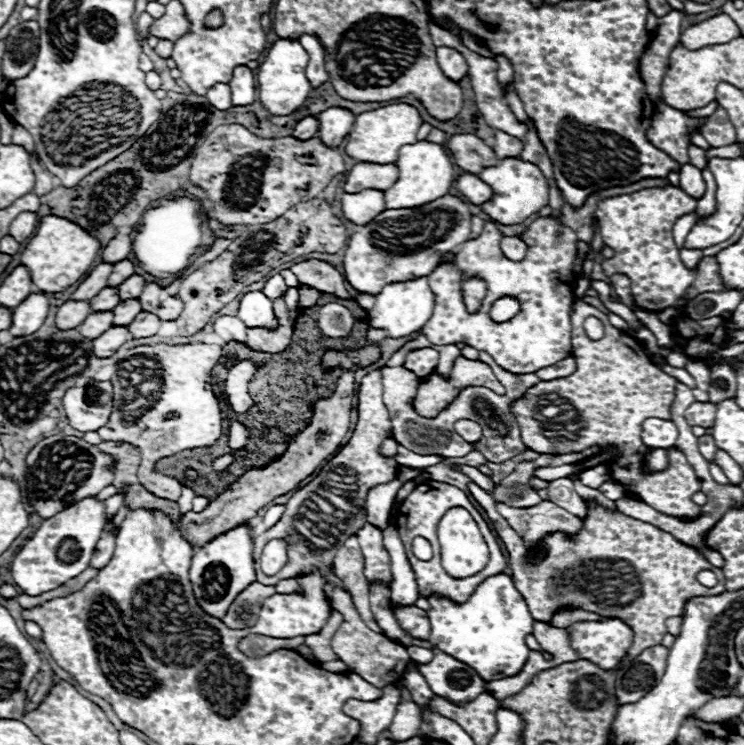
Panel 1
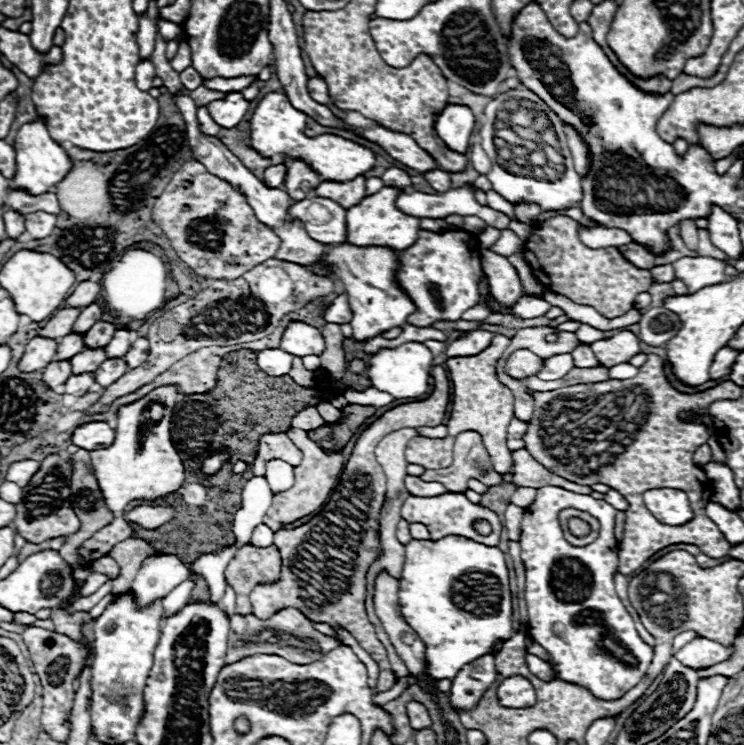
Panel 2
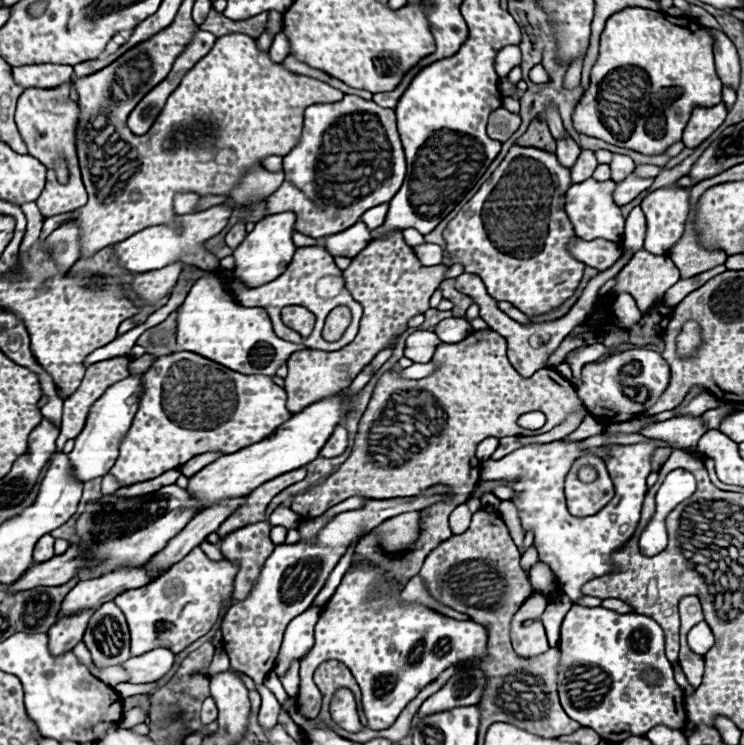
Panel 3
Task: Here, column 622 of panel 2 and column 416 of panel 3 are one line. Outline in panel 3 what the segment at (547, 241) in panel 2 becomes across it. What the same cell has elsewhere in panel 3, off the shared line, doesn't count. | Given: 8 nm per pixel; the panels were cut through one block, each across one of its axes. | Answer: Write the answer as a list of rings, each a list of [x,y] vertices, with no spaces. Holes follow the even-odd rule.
[[[400,230],[386,238],[372,240],[358,256],[352,258],[352,264],[344,270],[346,288],[350,290],[354,300],[364,306],[358,336],[346,348],[340,348],[336,352],[294,352],[294,356],[290,356],[288,360],[288,376],[284,378],[284,390],[288,394],[286,408],[290,412],[300,412],[308,404],[330,398],[336,392],[348,388],[354,376],[366,364],[370,364],[382,348],[390,344],[392,336],[406,330],[406,322],[412,316],[424,314],[430,308],[430,296],[444,280],[446,270],[448,268],[442,264],[422,266],[414,250],[404,242]]]

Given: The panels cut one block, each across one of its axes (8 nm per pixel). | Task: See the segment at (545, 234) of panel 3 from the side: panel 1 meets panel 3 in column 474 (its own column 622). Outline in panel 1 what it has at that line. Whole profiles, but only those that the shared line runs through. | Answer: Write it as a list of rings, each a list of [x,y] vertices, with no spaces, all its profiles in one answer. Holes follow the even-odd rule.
[[[672,184],[642,188],[632,194],[604,198],[598,202],[596,216],[600,220],[600,234],[604,244],[614,250],[614,256],[602,262],[602,270],[606,276],[626,274],[630,278],[632,298],[638,308],[658,312],[676,306],[680,298],[692,300],[702,292],[725,289],[716,256],[704,256],[696,270],[686,268],[680,260],[678,246],[672,238],[672,226],[676,218],[694,210],[696,200]]]

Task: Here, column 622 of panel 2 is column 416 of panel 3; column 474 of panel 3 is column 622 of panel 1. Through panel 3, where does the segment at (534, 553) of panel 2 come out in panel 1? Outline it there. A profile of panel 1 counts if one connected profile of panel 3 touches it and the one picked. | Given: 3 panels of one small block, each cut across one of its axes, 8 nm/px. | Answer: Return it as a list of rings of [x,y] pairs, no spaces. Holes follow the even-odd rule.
[[[620,620],[576,622],[568,632],[578,658],[592,660],[604,670],[616,668],[632,644],[632,630]]]

